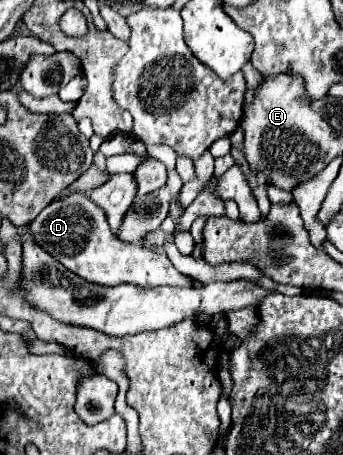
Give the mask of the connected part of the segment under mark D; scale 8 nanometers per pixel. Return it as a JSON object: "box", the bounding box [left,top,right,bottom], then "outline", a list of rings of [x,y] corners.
{"box":[28,194,192,288],"outline":[[[84,194],[82,196],[66,196],[64,200],[56,200],[48,204],[36,220],[28,228],[34,240],[52,254],[60,264],[64,264],[70,272],[78,274],[82,280],[98,284],[98,286],[120,286],[132,284],[140,288],[156,288],[156,286],[192,286],[192,280],[180,274],[164,250],[150,250],[144,246],[132,246],[118,240],[104,216],[104,212]]]}

